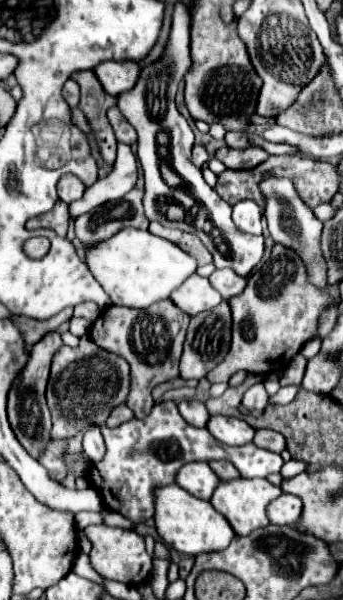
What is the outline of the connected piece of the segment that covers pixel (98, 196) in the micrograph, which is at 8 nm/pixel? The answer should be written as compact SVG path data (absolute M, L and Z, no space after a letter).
M119 143L117 161L115 161L111 173L103 179L97 179L91 187L87 187L85 195L79 201L69 205L69 213L75 219L75 217L91 211L93 207L99 207L113 199L121 199L131 189L135 189L135 185L137 185L137 159L129 145Z

